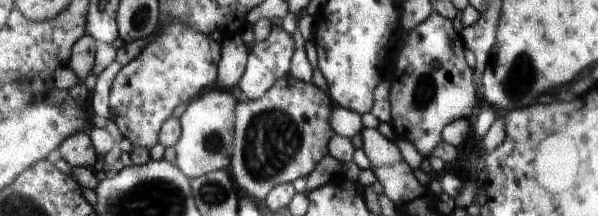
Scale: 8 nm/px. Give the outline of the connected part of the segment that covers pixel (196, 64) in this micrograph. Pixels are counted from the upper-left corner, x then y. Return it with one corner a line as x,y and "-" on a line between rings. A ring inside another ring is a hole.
174,22
166,28
160,28
156,32
156,38
144,48
140,58
130,62
126,68
120,70
118,78
114,80
114,88
110,92
112,102
112,122
118,126
122,138
126,138
132,146
144,146
154,148
160,144
160,132
164,122
168,122
176,110
178,104
190,104
196,98
200,98
206,90
212,88
212,84
220,78
220,60
224,54
224,46
216,40
212,40
208,34
198,32
192,26
186,26
186,22

